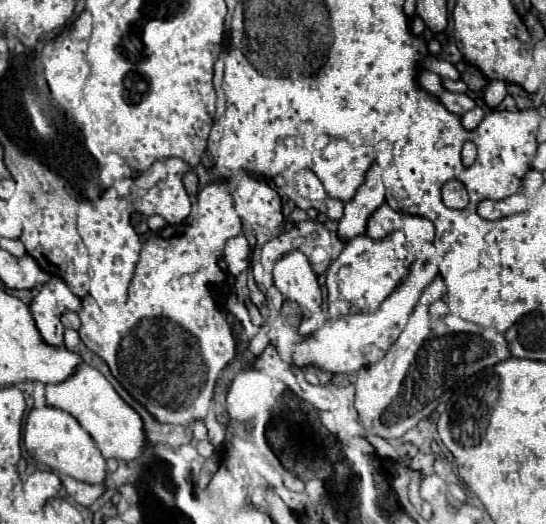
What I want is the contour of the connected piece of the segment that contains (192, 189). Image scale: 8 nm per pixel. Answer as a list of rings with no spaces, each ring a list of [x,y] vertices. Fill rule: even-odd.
[[[190,169],[190,171],[184,173],[184,185],[186,185],[186,191],[188,191],[192,197],[198,195],[200,187],[198,187],[198,175],[196,175],[196,171]]]

